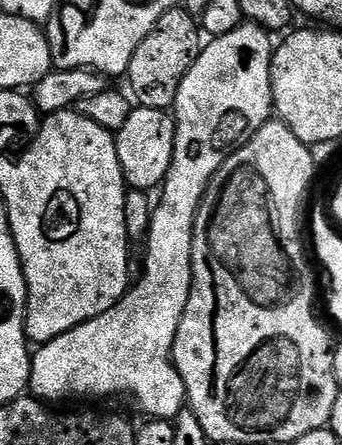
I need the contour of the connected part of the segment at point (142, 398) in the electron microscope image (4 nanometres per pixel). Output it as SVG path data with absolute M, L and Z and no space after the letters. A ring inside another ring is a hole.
M248 21L242 22L241 26L237 27L231 33L226 35L218 35L212 41L206 42L201 49L201 55L195 61L195 65L191 65L191 69L187 73L187 77L183 77L183 81L179 85L179 93L177 101L173 104L171 111L177 120L177 132L175 133L175 149L171 157L171 169L167 173L165 182L159 188L159 196L161 200L155 203L152 208L150 217L150 227L147 236L147 244L149 243L149 252L145 255L145 272L141 275L141 280L134 282L126 291L125 295L113 306L107 309L107 313L103 313L99 317L95 317L91 321L87 321L83 325L79 325L75 329L71 329L67 333L63 333L59 337L55 337L51 341L40 344L32 352L31 362L29 365L29 385L28 390L31 392L32 398L40 399L49 405L57 405L60 399L105 399L108 395L130 395L139 406L146 412L144 413L150 419L168 419L176 420L177 416L182 411L186 410L187 400L185 398L185 386L183 385L183 377L179 377L176 367L171 362L173 353L173 342L175 341L175 333L179 329L179 321L183 317L183 309L187 305L187 297L191 293L191 285L193 284L193 230L195 229L195 217L199 205L205 196L205 190L209 184L209 178L221 168L223 161L227 161L227 157L231 157L236 148L242 143L248 143L251 138L264 123L270 122L271 116L274 114L273 106L273 86L271 85L271 65L273 64L273 52L275 43L270 32L264 31L263 28L255 26Z

